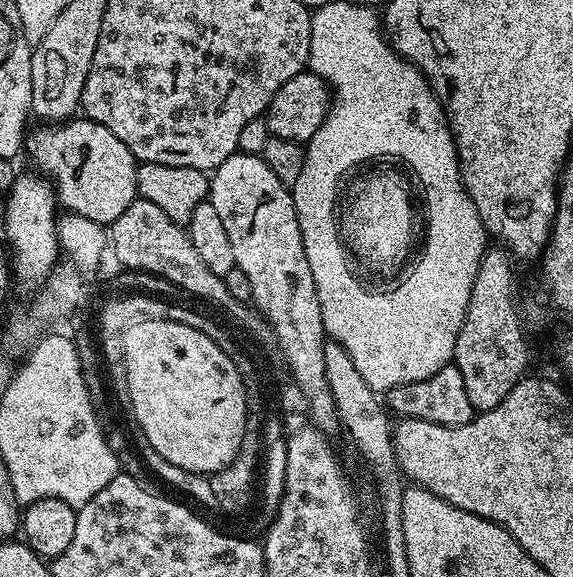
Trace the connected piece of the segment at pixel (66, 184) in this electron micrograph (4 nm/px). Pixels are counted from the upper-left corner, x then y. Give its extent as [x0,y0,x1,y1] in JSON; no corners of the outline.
[26,117,138,225]

